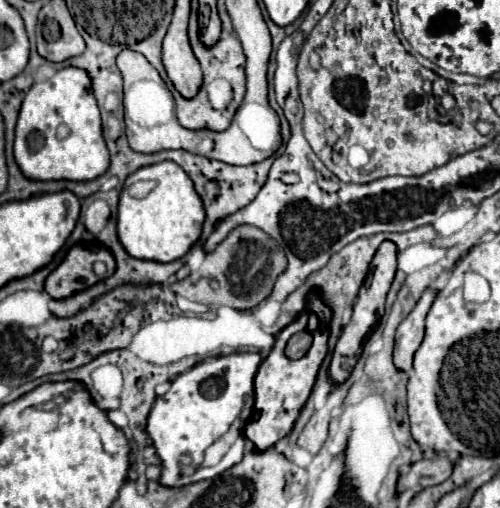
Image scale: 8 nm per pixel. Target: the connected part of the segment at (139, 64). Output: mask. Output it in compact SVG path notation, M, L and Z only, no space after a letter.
M124 49L116 57L118 69L124 77L124 81L140 81L140 79L160 79L158 71L148 63L148 59L142 53L136 53L132 49Z

